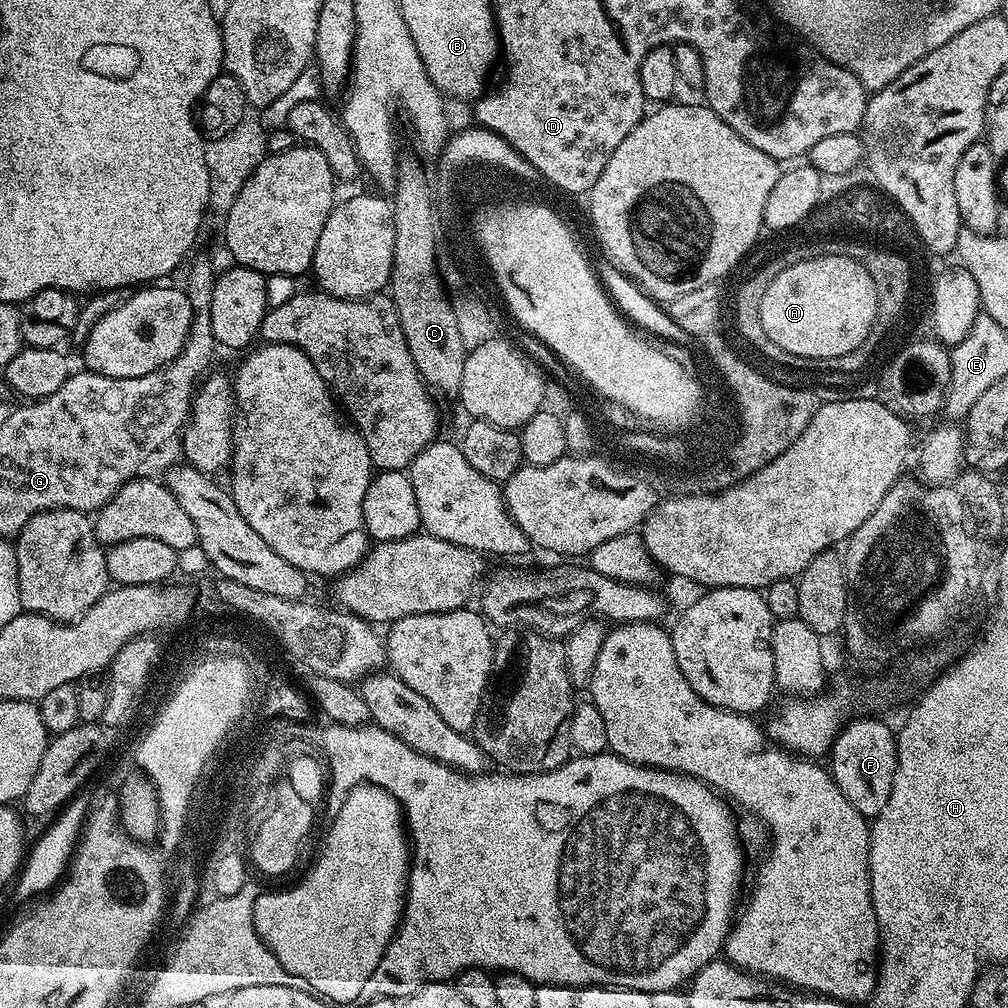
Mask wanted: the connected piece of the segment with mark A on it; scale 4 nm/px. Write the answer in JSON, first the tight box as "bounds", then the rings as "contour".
{"bounds":[760,255,878,362],"contour":[[[855,255],[812,257],[782,270],[782,274],[778,274],[778,278],[765,287],[766,294],[760,297],[762,330],[784,354],[815,362],[845,356],[859,347],[877,327],[878,294],[874,294],[874,281],[870,274],[866,274],[863,262],[856,259]]]}

